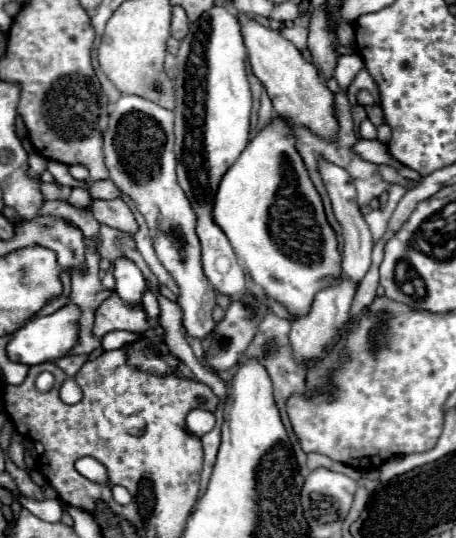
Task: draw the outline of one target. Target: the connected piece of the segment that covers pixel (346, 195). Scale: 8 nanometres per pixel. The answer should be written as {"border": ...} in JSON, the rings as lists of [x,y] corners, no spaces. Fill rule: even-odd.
{"border":[[[319,162],[319,170],[321,170],[321,178],[325,182],[325,188],[327,188],[327,194],[331,198],[331,206],[333,206],[333,214],[335,214],[335,220],[339,222],[339,226],[343,228],[343,260],[341,260],[341,268],[343,268],[343,274],[347,278],[351,278],[353,282],[361,282],[361,278],[367,274],[369,266],[371,266],[371,250],[373,250],[373,238],[371,238],[371,232],[369,232],[369,226],[363,218],[363,214],[359,212],[359,206],[357,206],[357,200],[355,200],[355,186],[353,186],[353,180],[349,178],[349,174],[335,166],[335,164],[329,164],[329,162]]]}

